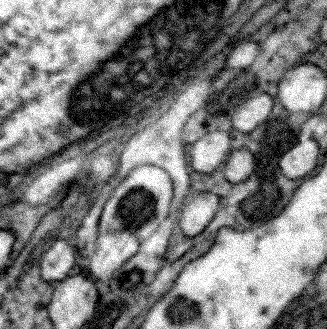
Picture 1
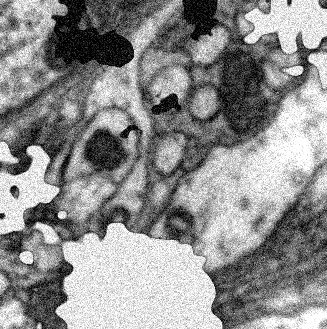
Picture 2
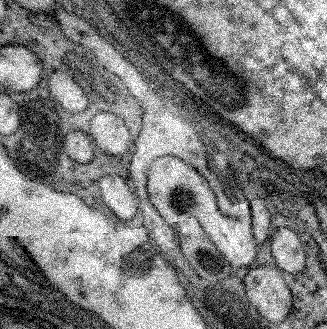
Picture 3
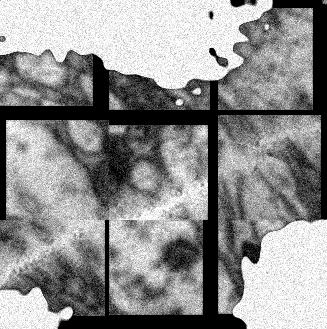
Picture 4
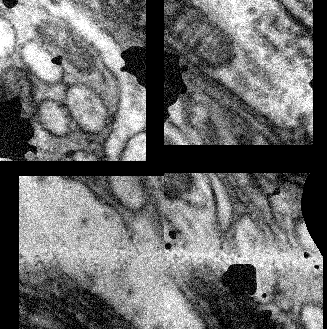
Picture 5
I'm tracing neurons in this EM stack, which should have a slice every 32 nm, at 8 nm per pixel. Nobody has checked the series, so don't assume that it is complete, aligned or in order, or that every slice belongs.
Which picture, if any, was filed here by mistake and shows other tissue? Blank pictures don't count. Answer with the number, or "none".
none

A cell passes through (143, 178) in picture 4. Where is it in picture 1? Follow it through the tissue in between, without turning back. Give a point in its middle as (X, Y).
(238, 166)

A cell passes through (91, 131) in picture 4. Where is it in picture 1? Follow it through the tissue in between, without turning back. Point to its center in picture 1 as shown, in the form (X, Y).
(299, 157)

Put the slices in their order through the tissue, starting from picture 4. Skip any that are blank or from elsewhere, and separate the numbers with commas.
4, 3, 5, 2, 1

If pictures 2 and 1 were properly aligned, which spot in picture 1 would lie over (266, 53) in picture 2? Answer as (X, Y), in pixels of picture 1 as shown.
(306, 121)

